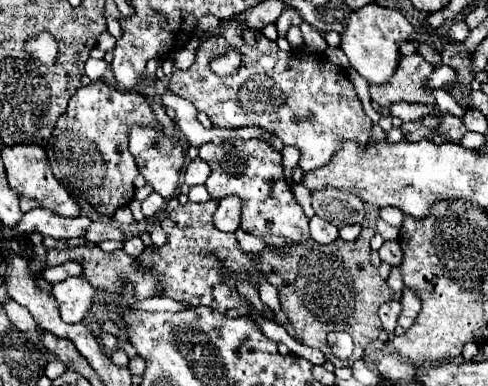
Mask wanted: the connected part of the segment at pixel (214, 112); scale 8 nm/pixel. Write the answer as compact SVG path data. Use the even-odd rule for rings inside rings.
M221 22L223 34L207 38L203 36L197 60L189 70L175 70L171 74L169 90L189 100L199 112L205 112L213 126L243 128L257 126L275 134L283 144L299 148L299 166L303 172L311 172L329 164L333 152L345 140L357 140L361 146L371 142L373 122L365 114L361 100L343 68L339 68L325 56L311 52L283 52L277 42L259 34L255 46L247 46L237 38L233 22ZM229 48L241 52L241 66L229 74L219 76L209 68L209 62L223 56Z

